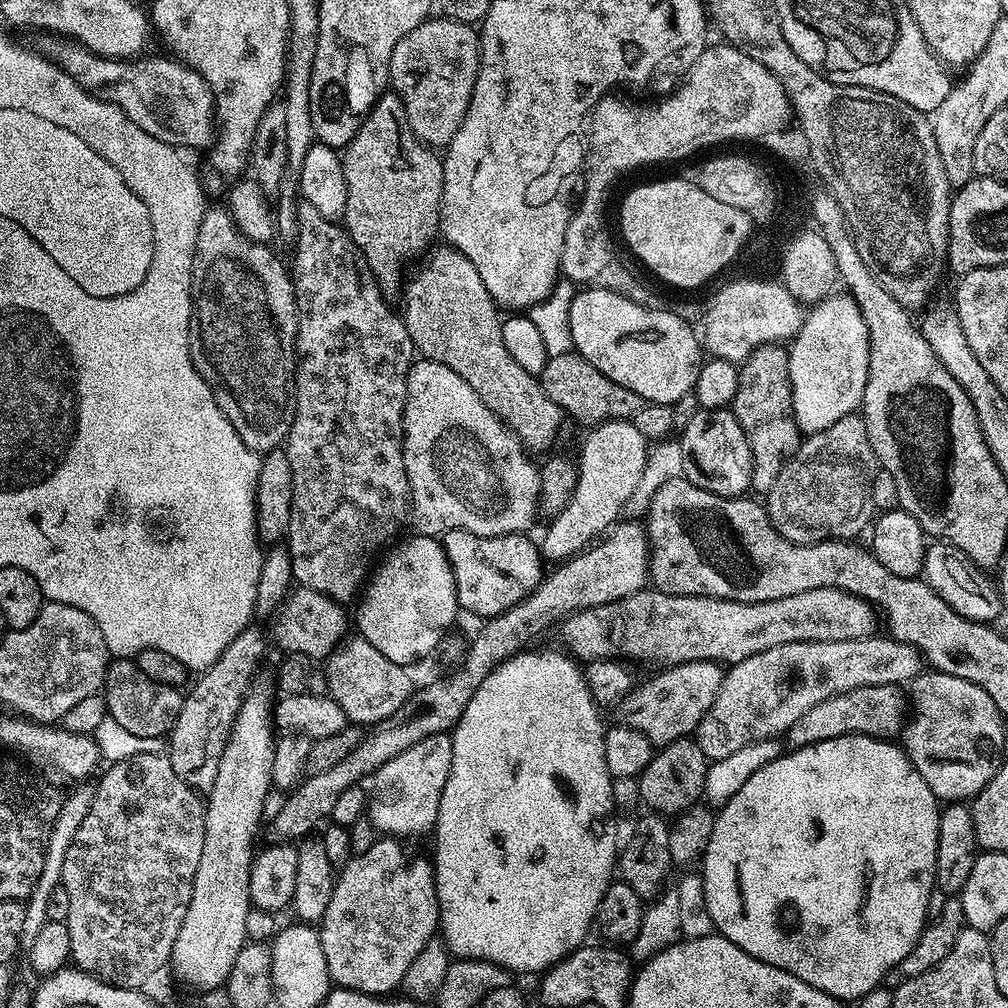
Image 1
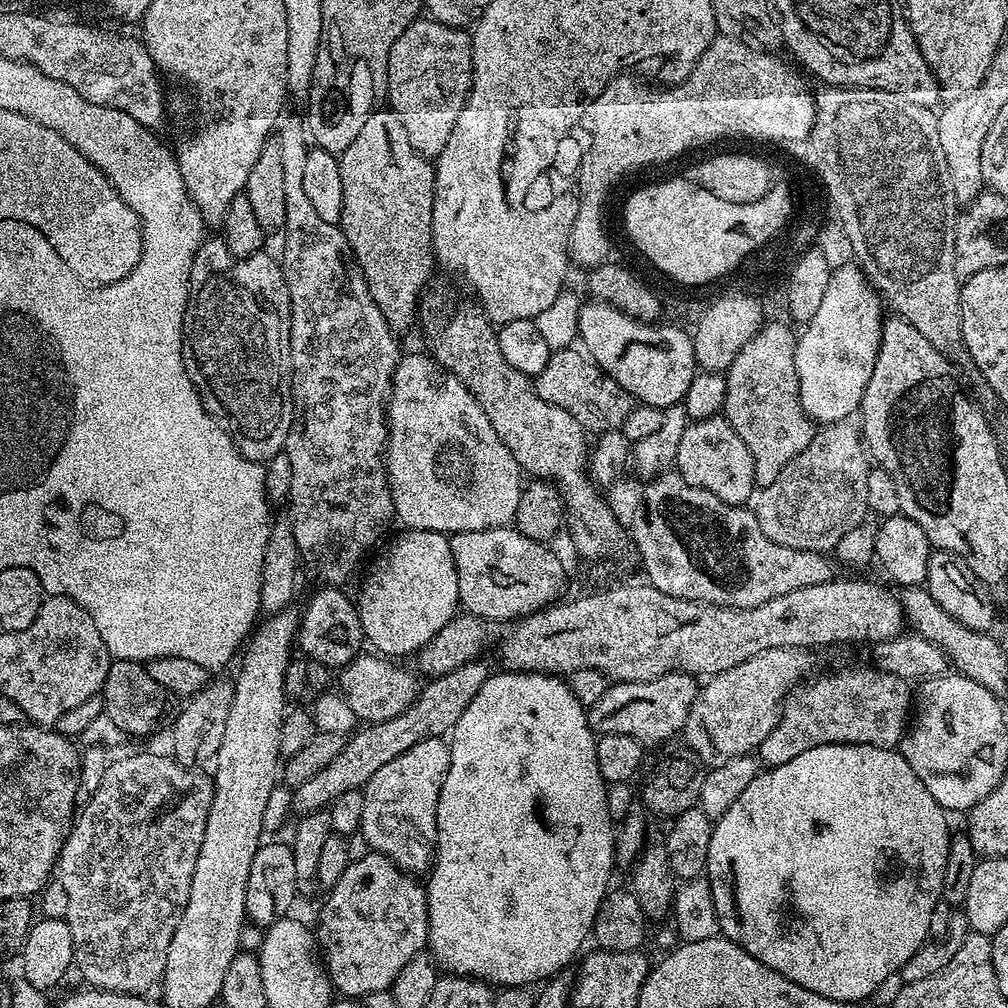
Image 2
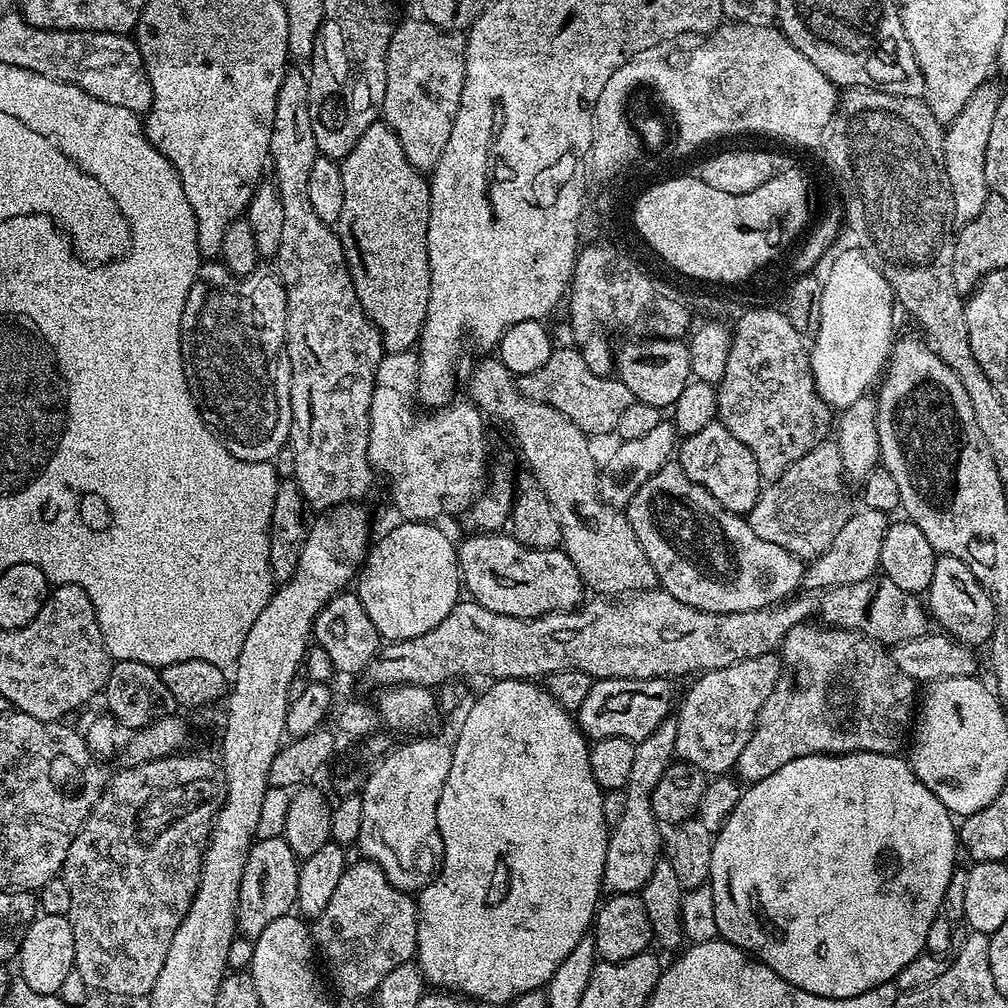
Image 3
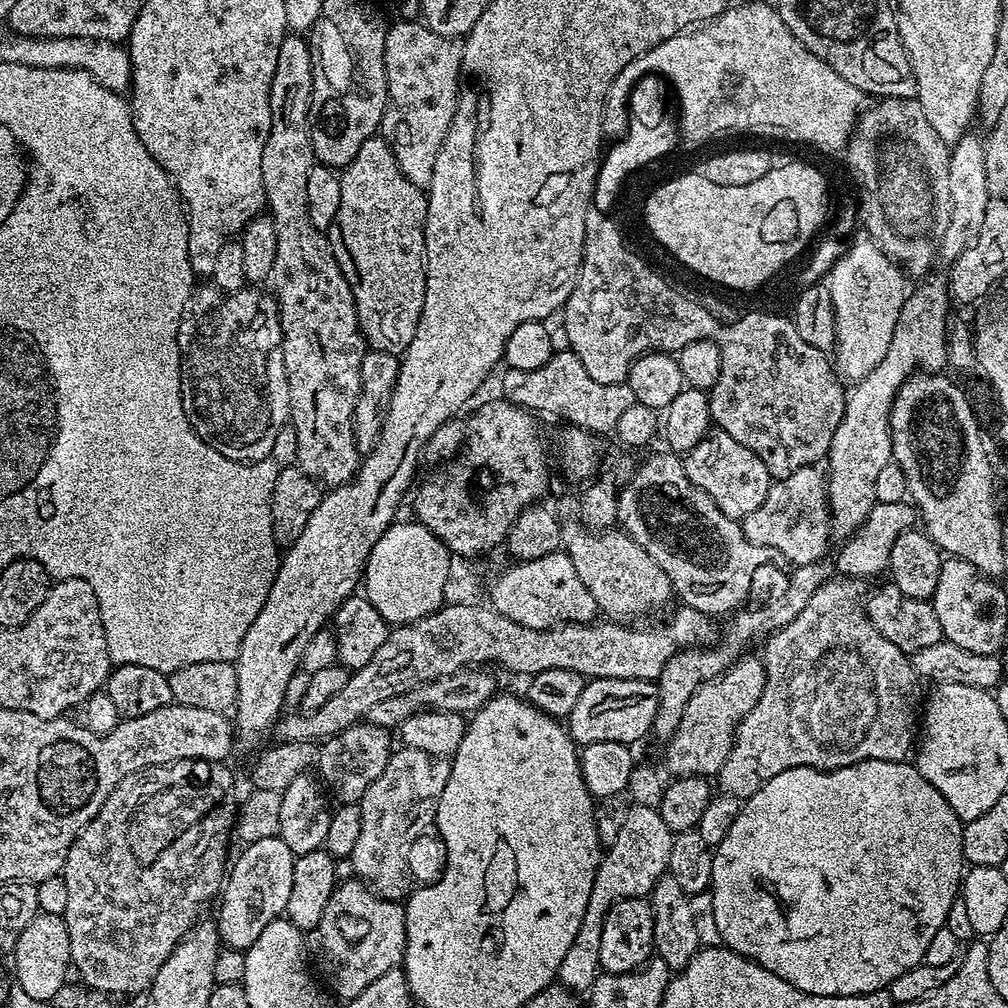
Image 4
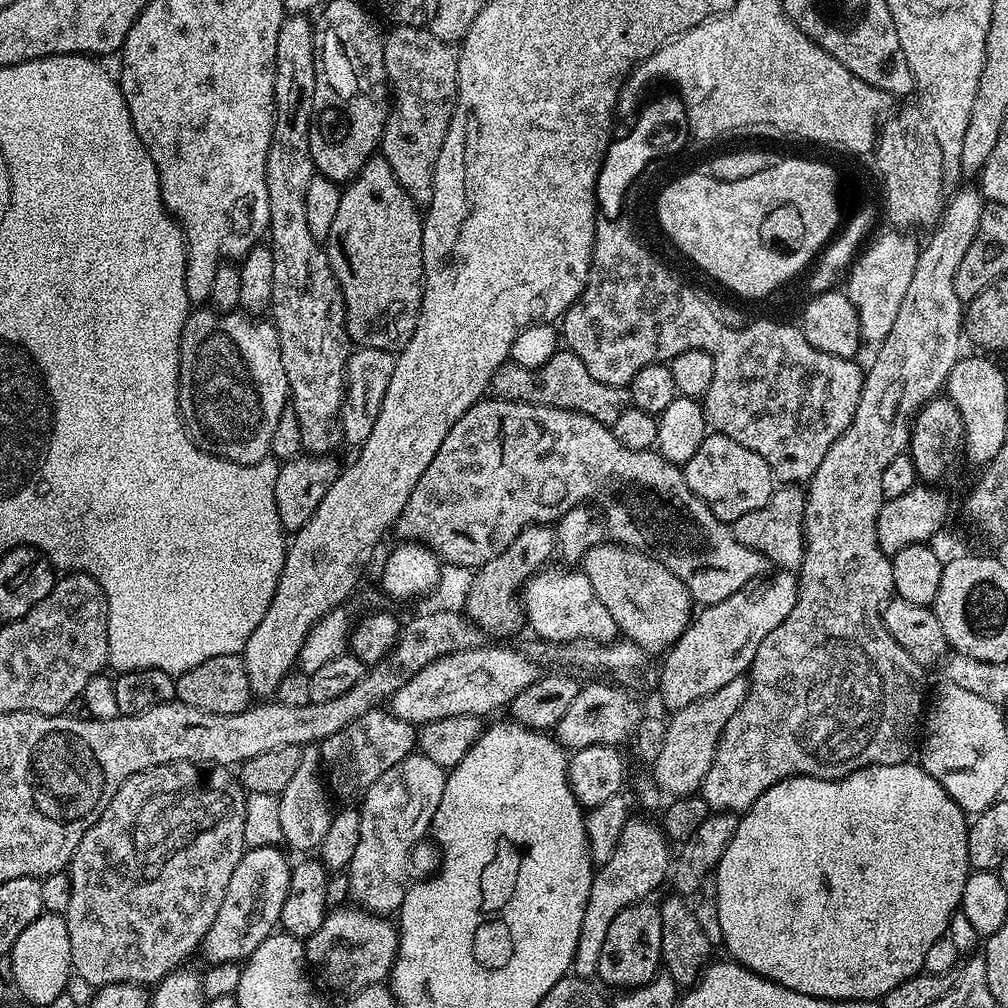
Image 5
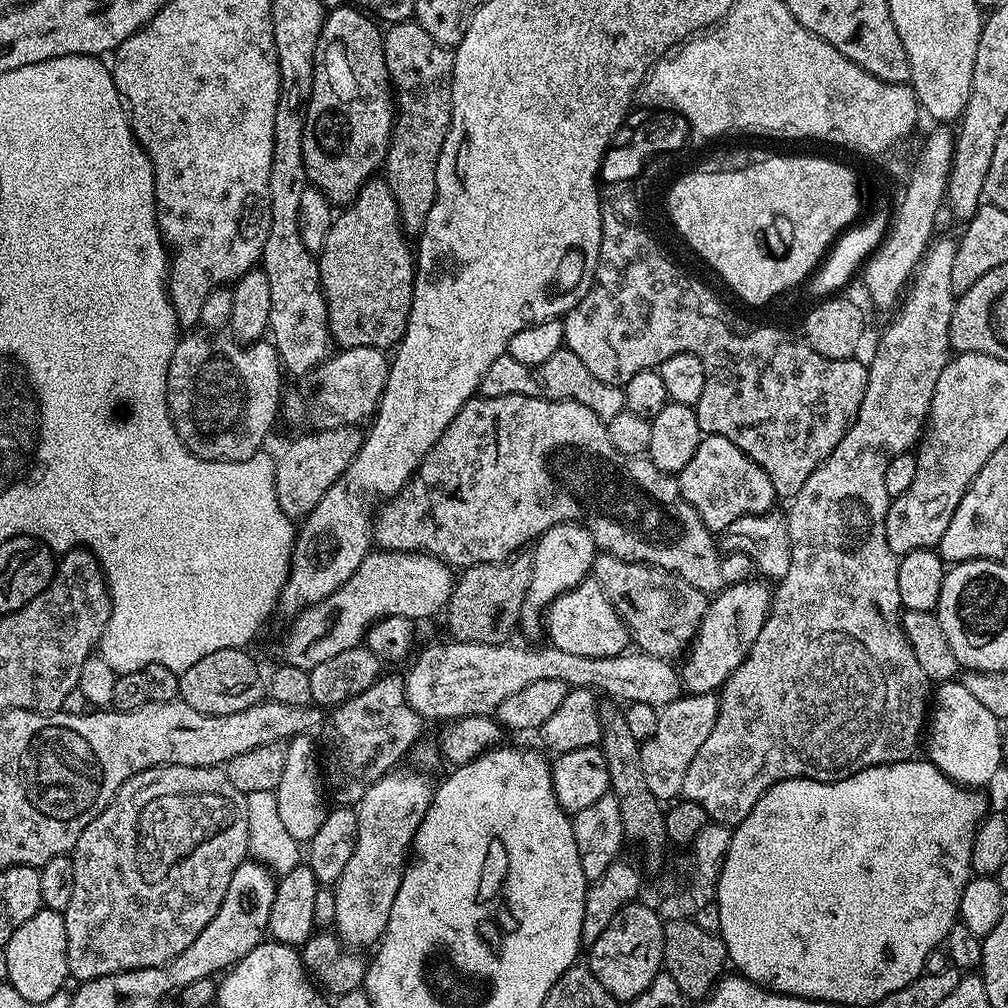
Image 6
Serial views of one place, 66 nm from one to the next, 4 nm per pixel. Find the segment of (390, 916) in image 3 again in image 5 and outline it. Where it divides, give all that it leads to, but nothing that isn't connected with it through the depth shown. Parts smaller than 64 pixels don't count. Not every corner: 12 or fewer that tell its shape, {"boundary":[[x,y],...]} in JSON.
{"boundary":[[331,909],[314,937],[343,994],[387,981],[400,945],[387,915]]}

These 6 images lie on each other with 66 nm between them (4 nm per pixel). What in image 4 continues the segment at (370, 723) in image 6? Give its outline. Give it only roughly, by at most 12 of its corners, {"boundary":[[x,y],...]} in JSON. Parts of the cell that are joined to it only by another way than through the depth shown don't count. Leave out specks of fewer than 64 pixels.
{"boundary":[[361,722],[323,741],[316,766],[339,805],[359,803],[394,751]]}

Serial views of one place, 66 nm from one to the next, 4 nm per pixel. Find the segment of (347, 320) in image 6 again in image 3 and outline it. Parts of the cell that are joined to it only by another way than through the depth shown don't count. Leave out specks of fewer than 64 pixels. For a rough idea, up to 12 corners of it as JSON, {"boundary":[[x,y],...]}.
{"boundary":[[383,122],[340,164],[334,225],[385,353],[430,302],[432,189]]}

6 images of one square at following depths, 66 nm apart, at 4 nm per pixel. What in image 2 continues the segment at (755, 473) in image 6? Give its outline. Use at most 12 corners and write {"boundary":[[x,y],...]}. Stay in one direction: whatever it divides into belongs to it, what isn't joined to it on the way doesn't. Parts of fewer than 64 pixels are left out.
{"boundary":[[723,415],[689,423],[674,468],[727,504],[757,491]]}

